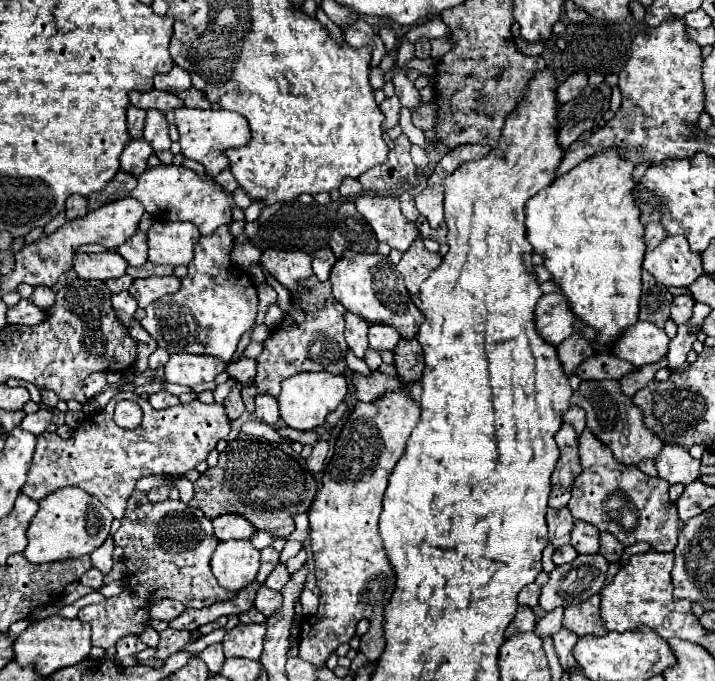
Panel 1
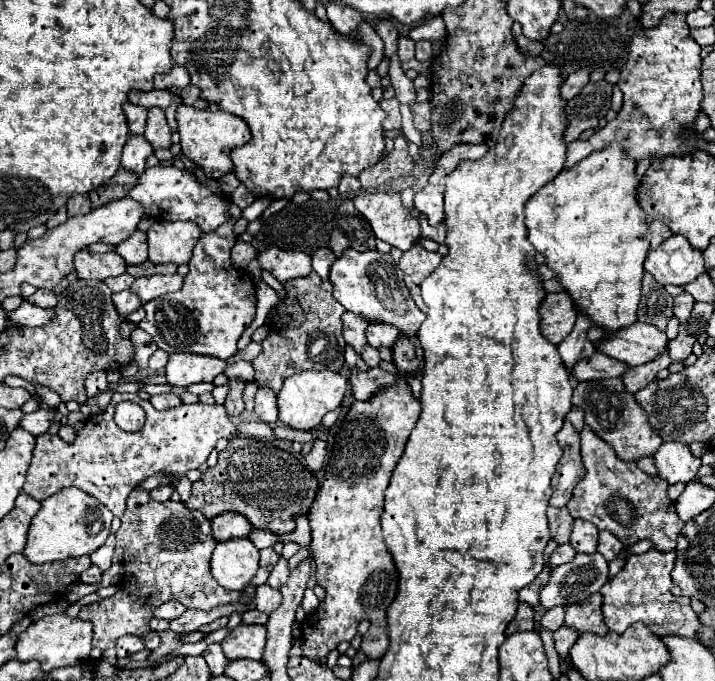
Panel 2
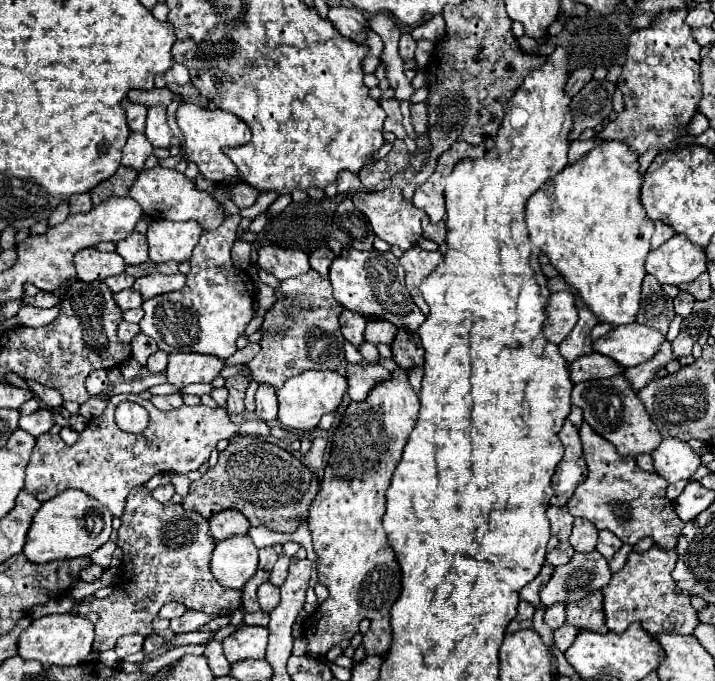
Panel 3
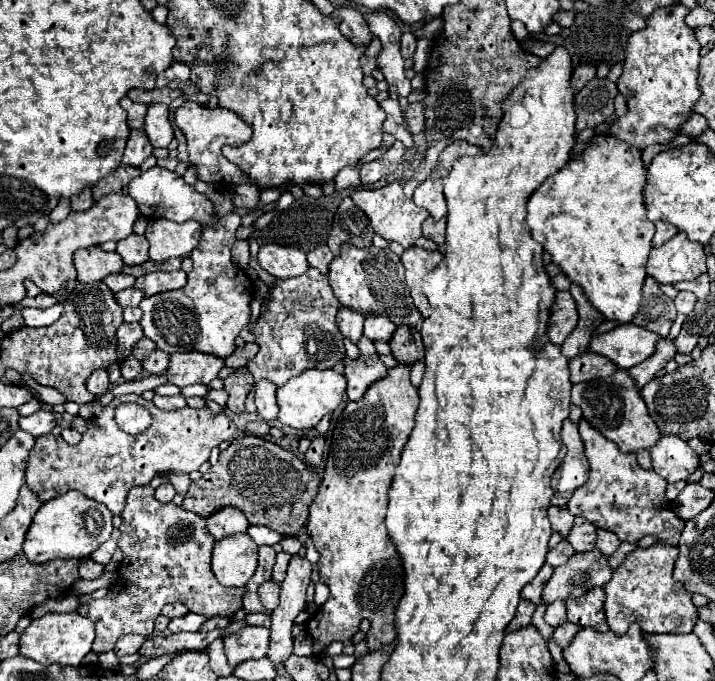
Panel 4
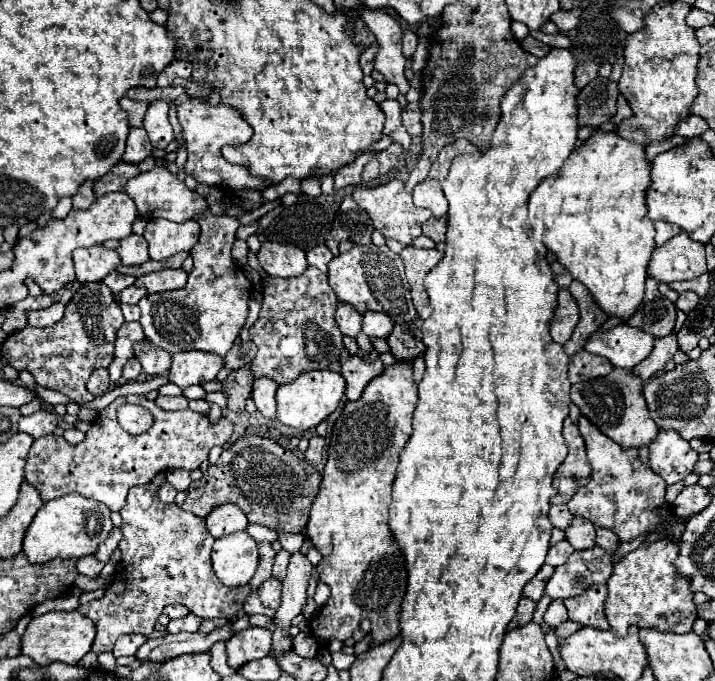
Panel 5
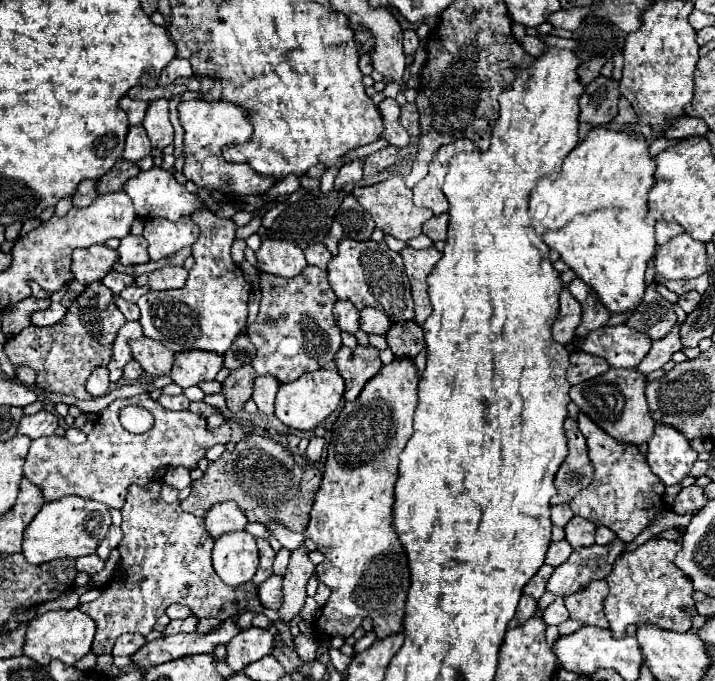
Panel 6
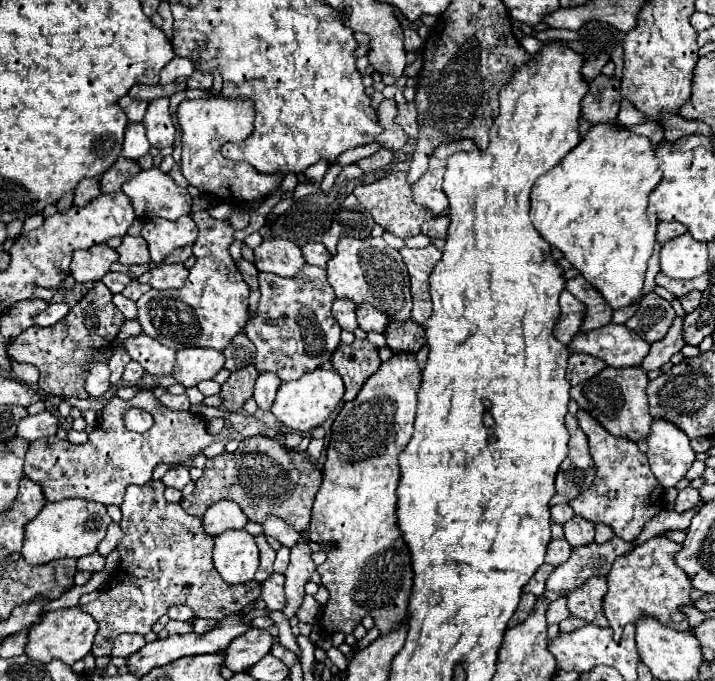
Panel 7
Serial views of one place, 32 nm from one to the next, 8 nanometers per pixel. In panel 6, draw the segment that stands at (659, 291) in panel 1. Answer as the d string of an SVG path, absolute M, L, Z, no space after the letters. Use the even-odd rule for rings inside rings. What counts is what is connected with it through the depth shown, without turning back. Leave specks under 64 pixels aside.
M656 284L646 288L640 306L626 322L626 326L648 334L650 340L664 338L674 324L676 324L676 312L672 304L656 292Z

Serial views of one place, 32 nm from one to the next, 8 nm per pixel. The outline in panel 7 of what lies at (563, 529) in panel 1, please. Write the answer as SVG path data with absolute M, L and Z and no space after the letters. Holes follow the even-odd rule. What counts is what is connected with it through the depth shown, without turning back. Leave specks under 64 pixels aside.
M560 504L552 508L552 520L556 524L566 524L566 520L570 520L574 516L574 510L570 504Z

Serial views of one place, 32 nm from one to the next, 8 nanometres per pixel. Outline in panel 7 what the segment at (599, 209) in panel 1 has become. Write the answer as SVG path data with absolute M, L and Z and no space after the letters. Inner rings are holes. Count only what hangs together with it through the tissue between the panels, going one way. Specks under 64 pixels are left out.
M604 122L590 126L578 146L568 152L552 172L542 174L532 186L532 224L552 246L564 252L564 258L570 260L570 264L606 298L612 308L630 306L640 298L658 224L656 216L646 214L648 196L660 180L660 158L654 152L654 144L646 136L638 136L616 122Z

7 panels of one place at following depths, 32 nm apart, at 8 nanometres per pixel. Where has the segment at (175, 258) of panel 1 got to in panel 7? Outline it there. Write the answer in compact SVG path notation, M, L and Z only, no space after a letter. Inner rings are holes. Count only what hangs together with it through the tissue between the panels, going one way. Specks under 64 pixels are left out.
M180 216L180 220L174 220L174 222L164 220L164 218L152 218L152 220L146 220L142 226L142 238L148 242L148 250L154 264L160 264L176 248L192 244L196 236L198 236L198 228L190 216Z

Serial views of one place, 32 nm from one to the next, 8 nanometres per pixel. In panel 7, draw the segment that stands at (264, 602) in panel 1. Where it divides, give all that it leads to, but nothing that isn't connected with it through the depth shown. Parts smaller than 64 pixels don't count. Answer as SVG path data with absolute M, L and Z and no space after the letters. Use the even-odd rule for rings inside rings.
M272 574L264 584L262 584L262 600L270 610L282 610L286 604L284 596L284 574Z

